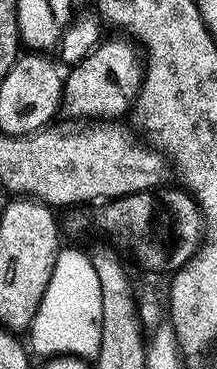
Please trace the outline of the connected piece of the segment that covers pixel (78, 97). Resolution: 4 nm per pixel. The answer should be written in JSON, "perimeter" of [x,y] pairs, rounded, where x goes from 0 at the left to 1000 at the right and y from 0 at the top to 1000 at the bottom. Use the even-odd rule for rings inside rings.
{"perimeter":[[[571,98],[535,100],[553,103],[484,100],[424,138],[382,149],[355,165],[369,171],[318,201],[309,195],[290,214],[286,298],[295,309],[313,306],[332,325],[553,325],[567,322],[562,314],[585,298],[594,306],[613,295],[664,214],[664,168],[622,111]]]}

